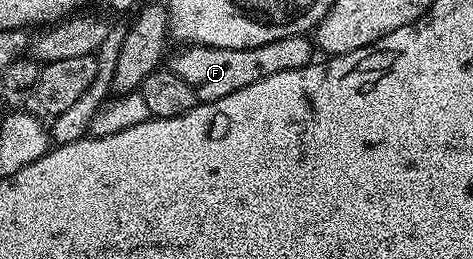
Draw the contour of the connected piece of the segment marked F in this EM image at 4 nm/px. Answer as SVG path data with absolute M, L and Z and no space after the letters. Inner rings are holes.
M305 34L295 36L283 36L283 40L271 40L271 44L259 44L255 48L211 48L210 46L185 46L173 59L168 59L167 68L195 92L198 103L218 102L223 96L231 96L233 92L239 92L239 88L247 88L247 84L255 84L267 76L275 76L275 72L295 72L302 70L304 66L314 61L315 46L312 41L308 42Z

